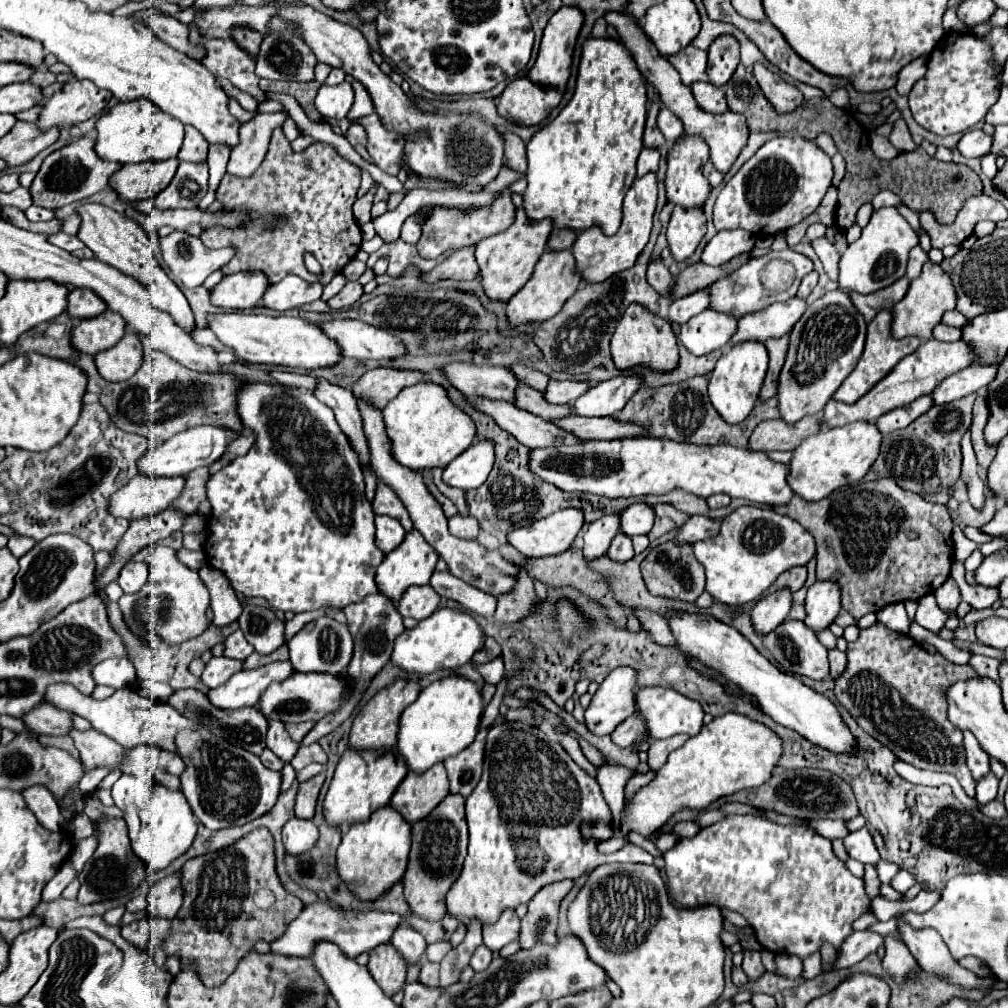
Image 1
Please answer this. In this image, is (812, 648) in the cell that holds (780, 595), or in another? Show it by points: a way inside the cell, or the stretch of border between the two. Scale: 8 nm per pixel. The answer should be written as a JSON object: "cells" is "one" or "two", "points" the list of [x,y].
{"cells":"two","points":[[761,635],[767,635],[769,632],[775,630],[775,628],[778,628],[786,619],[788,619]]}

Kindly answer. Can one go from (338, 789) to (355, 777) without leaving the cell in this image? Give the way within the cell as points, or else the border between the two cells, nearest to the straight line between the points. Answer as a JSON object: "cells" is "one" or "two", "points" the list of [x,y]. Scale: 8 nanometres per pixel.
{"cells":"one","points":[[347,780]]}

